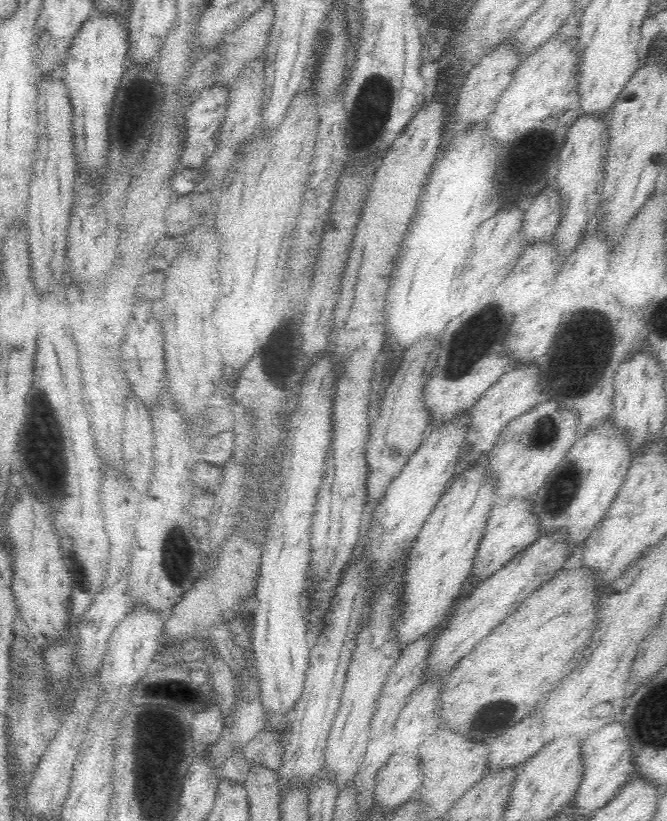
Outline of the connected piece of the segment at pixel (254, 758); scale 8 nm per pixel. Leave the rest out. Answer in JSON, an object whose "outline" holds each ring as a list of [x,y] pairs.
{"outline":[[[261,730],[246,746],[242,746],[242,757],[251,767],[264,766],[270,770],[280,766],[282,739],[274,733]]]}

